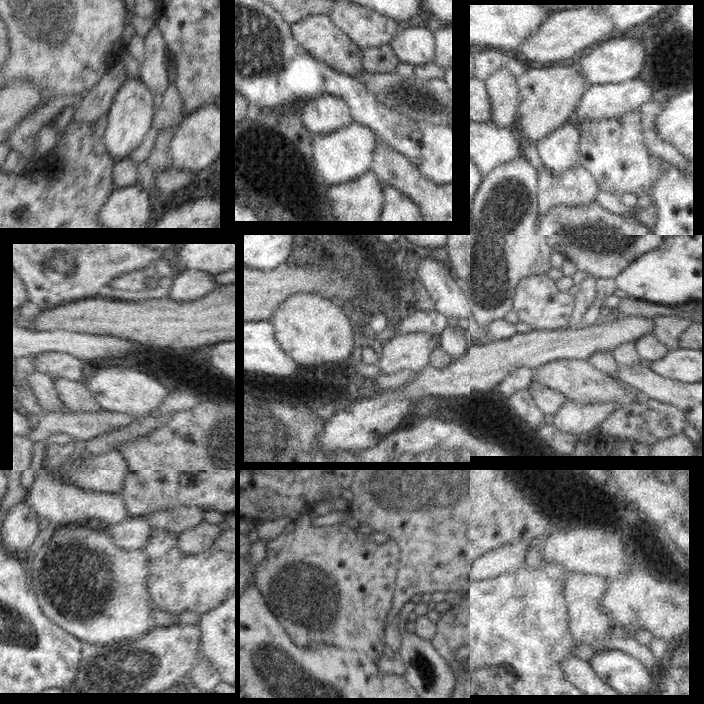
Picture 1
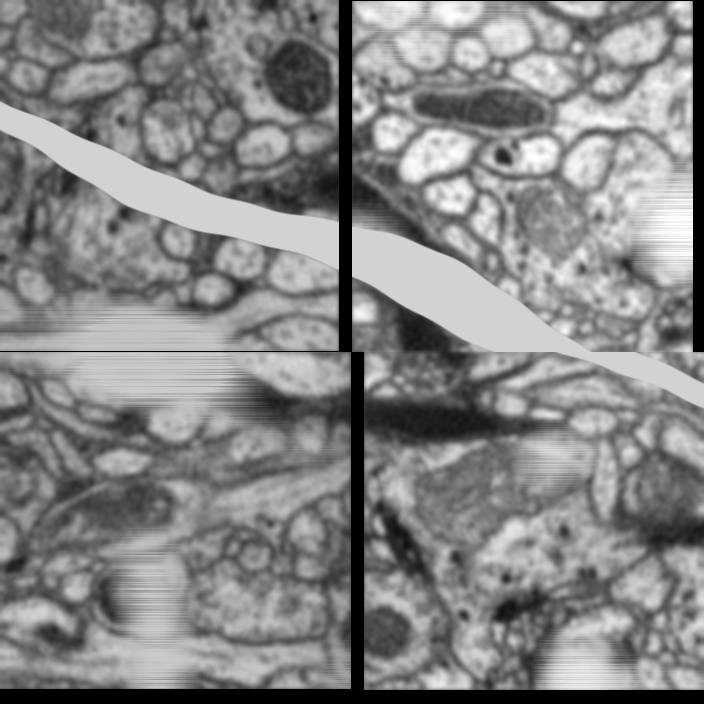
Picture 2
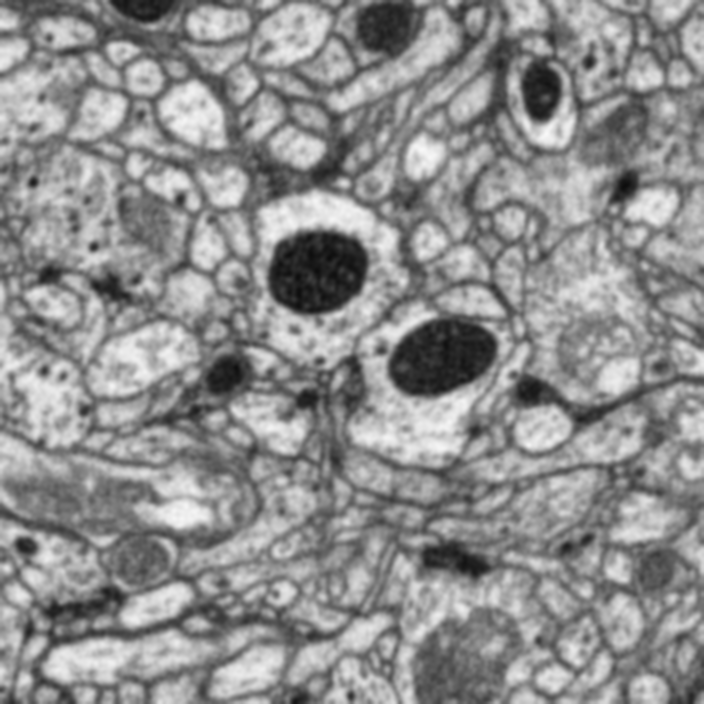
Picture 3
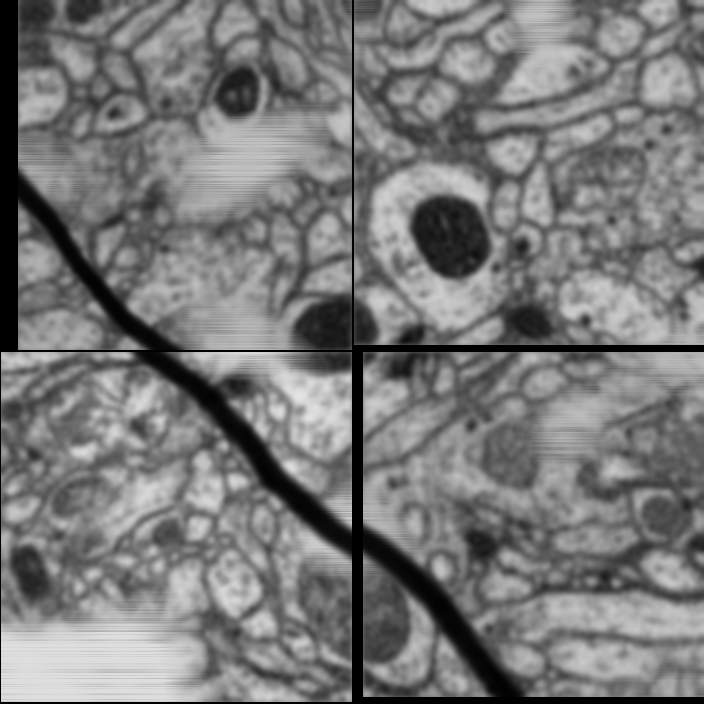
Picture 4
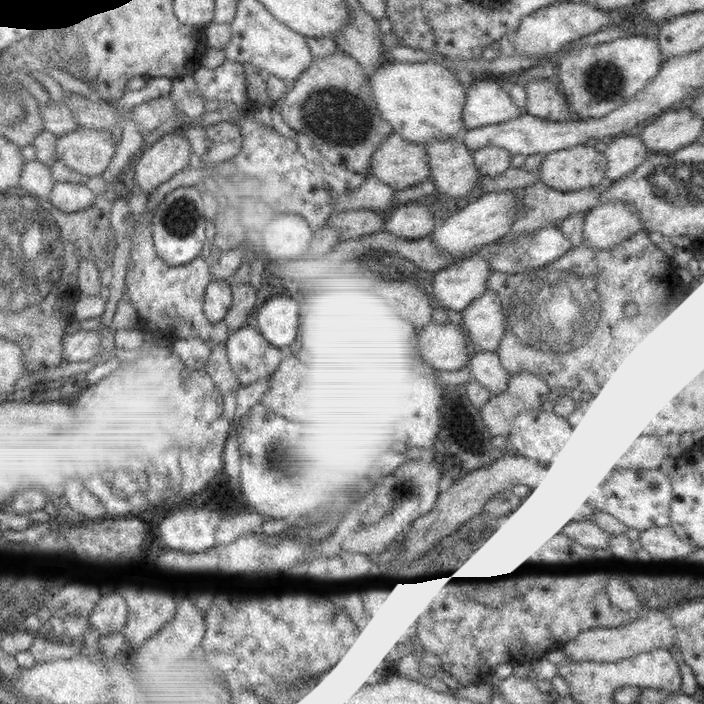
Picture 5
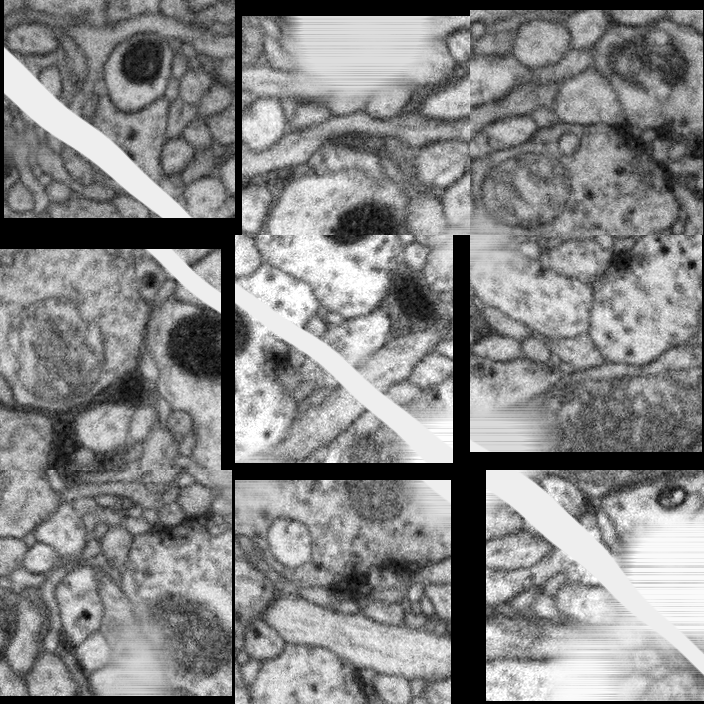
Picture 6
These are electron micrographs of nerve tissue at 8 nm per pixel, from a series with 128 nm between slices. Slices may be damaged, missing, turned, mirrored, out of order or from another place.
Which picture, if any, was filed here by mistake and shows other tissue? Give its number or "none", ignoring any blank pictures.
none

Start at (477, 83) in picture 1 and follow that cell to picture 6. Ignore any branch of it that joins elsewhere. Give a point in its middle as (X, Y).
(540, 44)

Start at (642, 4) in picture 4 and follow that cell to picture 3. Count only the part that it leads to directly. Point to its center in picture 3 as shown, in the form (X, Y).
(120, 52)

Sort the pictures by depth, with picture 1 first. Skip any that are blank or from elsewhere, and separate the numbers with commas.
1, 2, 5, 6, 4, 3

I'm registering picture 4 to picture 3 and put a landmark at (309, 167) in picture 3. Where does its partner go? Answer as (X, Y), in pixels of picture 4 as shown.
(436, 126)

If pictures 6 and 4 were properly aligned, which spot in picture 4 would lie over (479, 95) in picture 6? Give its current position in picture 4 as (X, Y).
(533, 91)

